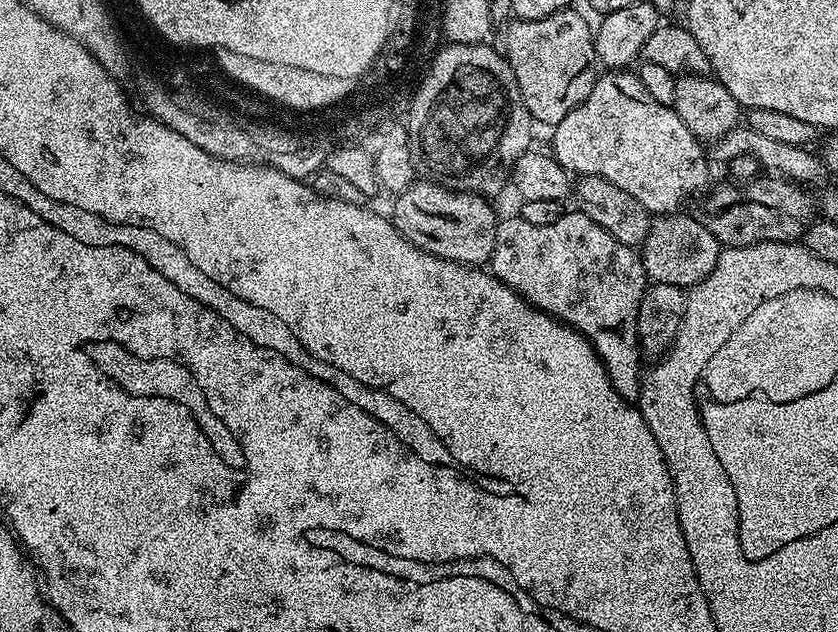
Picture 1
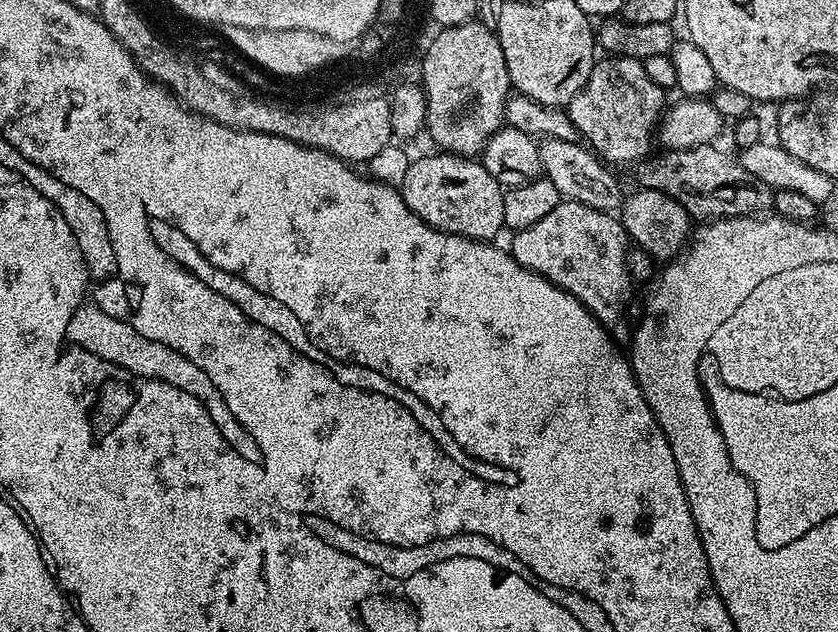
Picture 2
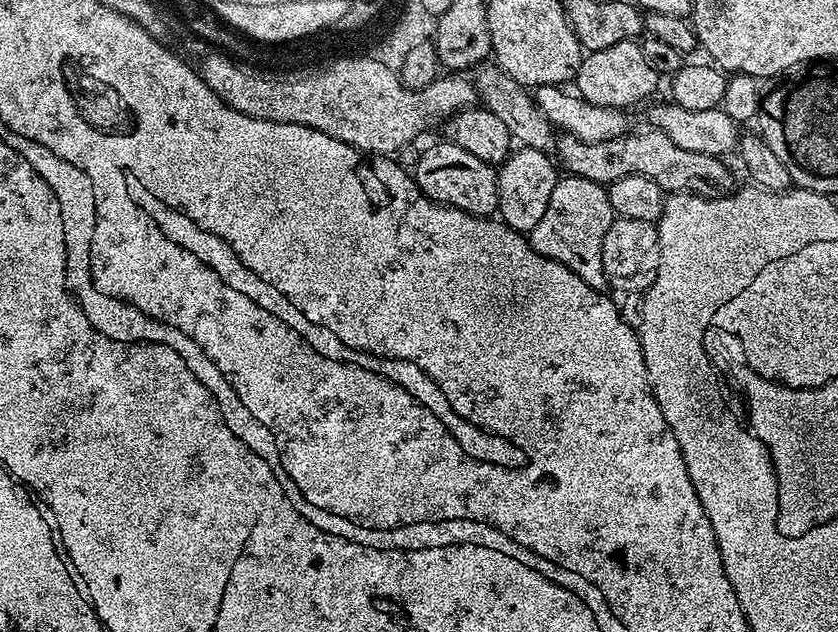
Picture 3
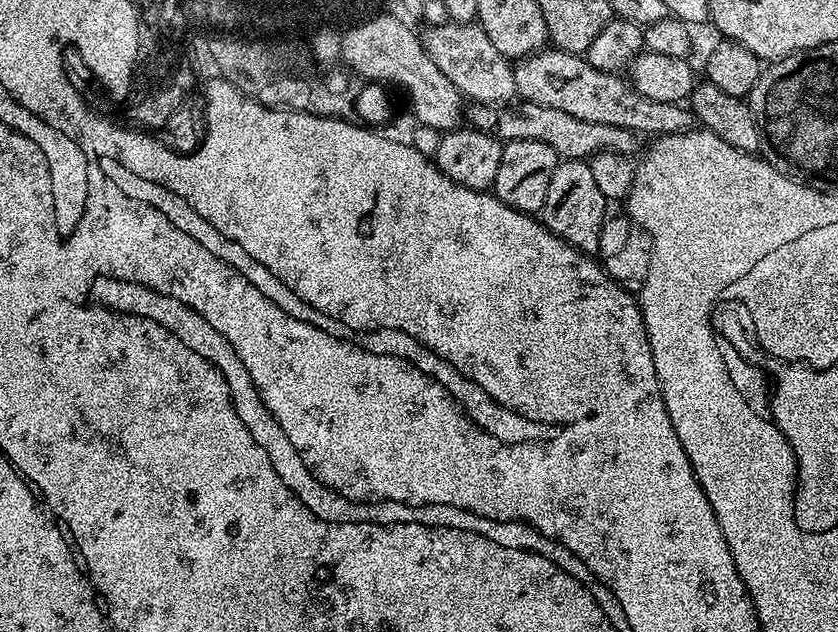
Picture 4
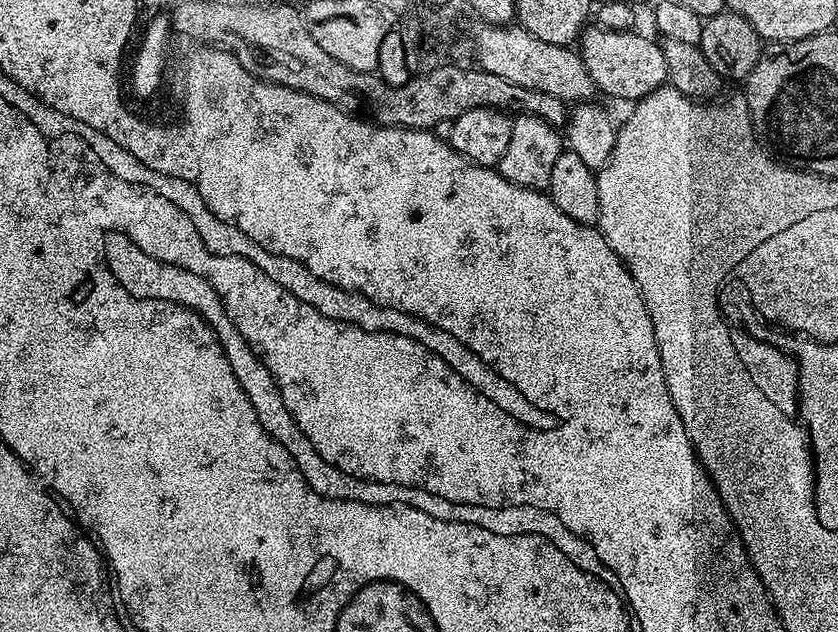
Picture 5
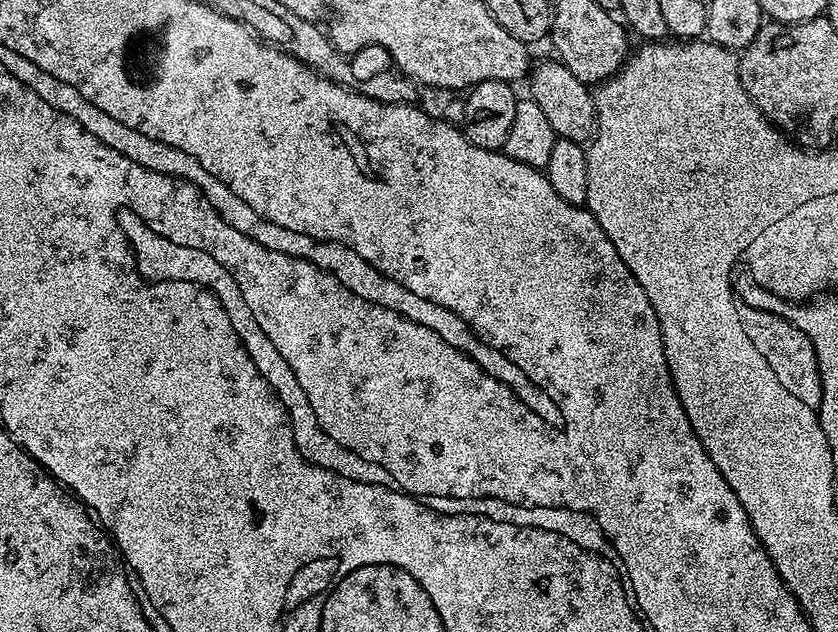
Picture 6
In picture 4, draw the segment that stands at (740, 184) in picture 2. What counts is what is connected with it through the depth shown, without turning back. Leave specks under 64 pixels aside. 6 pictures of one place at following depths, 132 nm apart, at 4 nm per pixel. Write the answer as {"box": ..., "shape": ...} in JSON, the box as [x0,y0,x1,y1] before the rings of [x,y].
{"box":[466,100,638,161],"shape":[[[529,100],[517,103],[517,108],[513,106],[493,106],[490,104],[481,104],[479,102],[472,102],[467,105],[466,108],[466,120],[471,127],[478,129],[480,132],[485,132],[494,137],[495,140],[501,142],[507,142],[510,140],[533,140],[534,142],[546,142],[546,146],[550,146],[550,150],[556,152],[557,157],[560,160],[582,160],[587,161],[595,152],[623,152],[625,154],[632,154],[632,151],[636,148],[636,140],[638,140],[637,133],[631,132],[629,128],[623,128],[622,126],[606,126],[605,124],[599,124],[598,122],[582,122],[582,118],[574,118],[574,114],[566,114],[566,110],[554,110],[554,106],[542,106],[541,104],[535,104]]]}

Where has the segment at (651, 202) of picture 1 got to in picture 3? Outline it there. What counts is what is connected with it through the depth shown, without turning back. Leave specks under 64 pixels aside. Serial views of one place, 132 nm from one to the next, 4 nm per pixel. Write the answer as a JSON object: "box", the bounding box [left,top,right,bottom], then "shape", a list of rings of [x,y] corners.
{"box":[574,40,658,110],"shape":[[[636,40],[614,42],[614,46],[606,46],[606,50],[594,50],[581,59],[574,77],[575,91],[586,102],[594,106],[606,106],[621,110],[631,109],[631,104],[644,99],[656,88],[658,73],[646,62],[646,54],[642,54]]]}

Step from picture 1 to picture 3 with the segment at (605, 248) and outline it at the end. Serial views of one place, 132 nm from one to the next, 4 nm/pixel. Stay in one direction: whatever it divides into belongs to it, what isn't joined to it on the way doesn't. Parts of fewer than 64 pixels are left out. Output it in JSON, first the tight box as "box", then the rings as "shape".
{"box":[530,174,614,289],"shape":[[[564,174],[557,179],[554,194],[546,206],[546,214],[530,234],[532,249],[562,266],[574,270],[582,282],[591,288],[603,289],[602,240],[614,219],[608,189],[590,178]]]}

